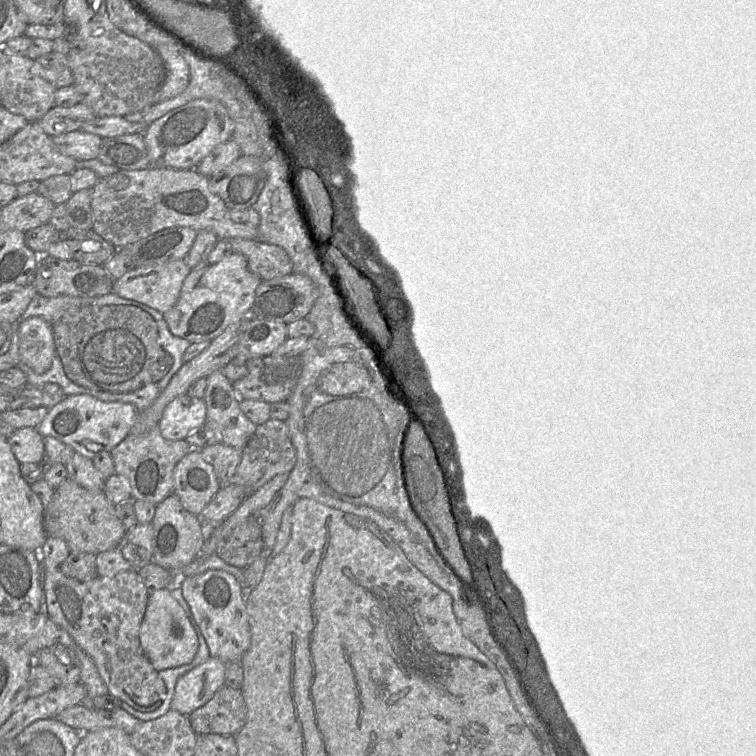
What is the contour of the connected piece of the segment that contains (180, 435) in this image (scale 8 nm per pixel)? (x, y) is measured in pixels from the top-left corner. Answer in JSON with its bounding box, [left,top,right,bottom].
[159,393,207,440]

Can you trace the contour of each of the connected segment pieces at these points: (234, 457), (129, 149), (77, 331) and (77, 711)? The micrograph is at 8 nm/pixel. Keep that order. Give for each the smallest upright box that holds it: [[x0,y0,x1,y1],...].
[[200,441,242,487],[97,133,152,170],[51,305,172,394],[55,705,142,735]]

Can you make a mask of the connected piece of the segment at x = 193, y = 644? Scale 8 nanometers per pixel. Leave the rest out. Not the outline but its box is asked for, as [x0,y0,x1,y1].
[139,588,199,672]

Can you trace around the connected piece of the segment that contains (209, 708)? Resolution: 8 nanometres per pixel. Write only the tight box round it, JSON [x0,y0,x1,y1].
[188,686,247,735]

